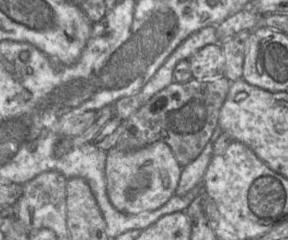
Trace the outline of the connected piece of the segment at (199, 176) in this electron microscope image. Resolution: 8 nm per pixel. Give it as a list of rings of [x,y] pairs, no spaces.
[[[217,127],[200,155],[182,168],[175,195],[184,196],[195,187],[202,186],[204,174],[213,156],[213,144],[221,133],[221,129]]]

